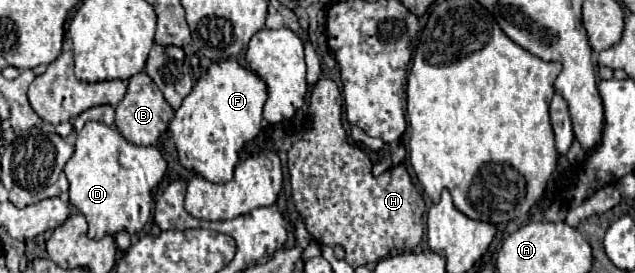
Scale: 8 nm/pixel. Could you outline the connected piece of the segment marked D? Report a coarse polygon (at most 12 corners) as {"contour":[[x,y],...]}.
{"contour":[[91,121],[65,165],[89,237],[137,235],[167,161]]}

